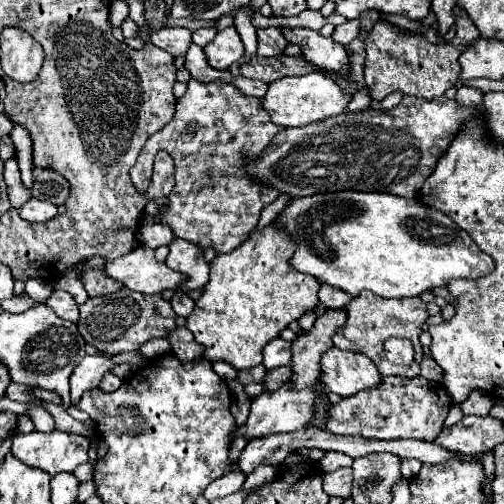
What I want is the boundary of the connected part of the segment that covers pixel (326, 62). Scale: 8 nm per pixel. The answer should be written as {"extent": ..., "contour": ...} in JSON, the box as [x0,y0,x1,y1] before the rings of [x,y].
{"extent":[282,27,346,75],"contour":[[[282,27],[284,39],[298,45],[306,57],[306,61],[320,65],[326,71],[336,71],[346,75],[346,51],[342,43],[336,43],[332,37],[324,37],[318,31],[304,27]]]}

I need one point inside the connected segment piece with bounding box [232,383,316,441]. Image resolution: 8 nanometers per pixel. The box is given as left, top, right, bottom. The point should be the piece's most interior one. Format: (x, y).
(286, 410)

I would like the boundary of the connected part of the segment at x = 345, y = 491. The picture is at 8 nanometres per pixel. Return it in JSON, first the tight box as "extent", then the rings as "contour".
{"extent":[324,469,352,499],"contour":[[[336,469],[324,475],[324,491],[332,497],[348,499],[352,493],[352,469]]]}

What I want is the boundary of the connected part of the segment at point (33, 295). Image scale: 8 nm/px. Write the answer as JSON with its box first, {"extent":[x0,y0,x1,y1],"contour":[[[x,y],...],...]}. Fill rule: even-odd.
{"extent":[26,279,52,303],"contour":[[[32,279],[32,281],[26,281],[26,295],[34,303],[46,303],[46,299],[52,295],[52,287],[42,279]]]}

